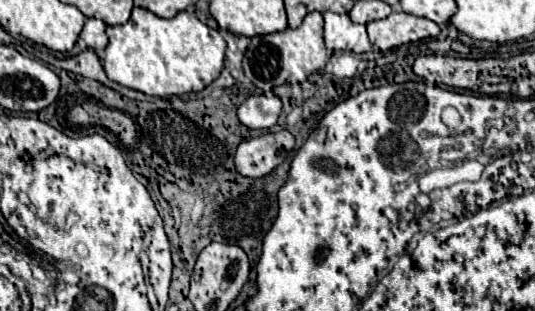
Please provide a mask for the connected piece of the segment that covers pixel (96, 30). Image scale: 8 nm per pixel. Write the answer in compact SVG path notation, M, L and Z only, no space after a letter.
M88 18L86 24L84 24L84 28L82 28L82 32L80 32L80 38L88 44L88 48L100 52L108 44L108 38L106 38L104 30L106 30L106 24L102 20Z

